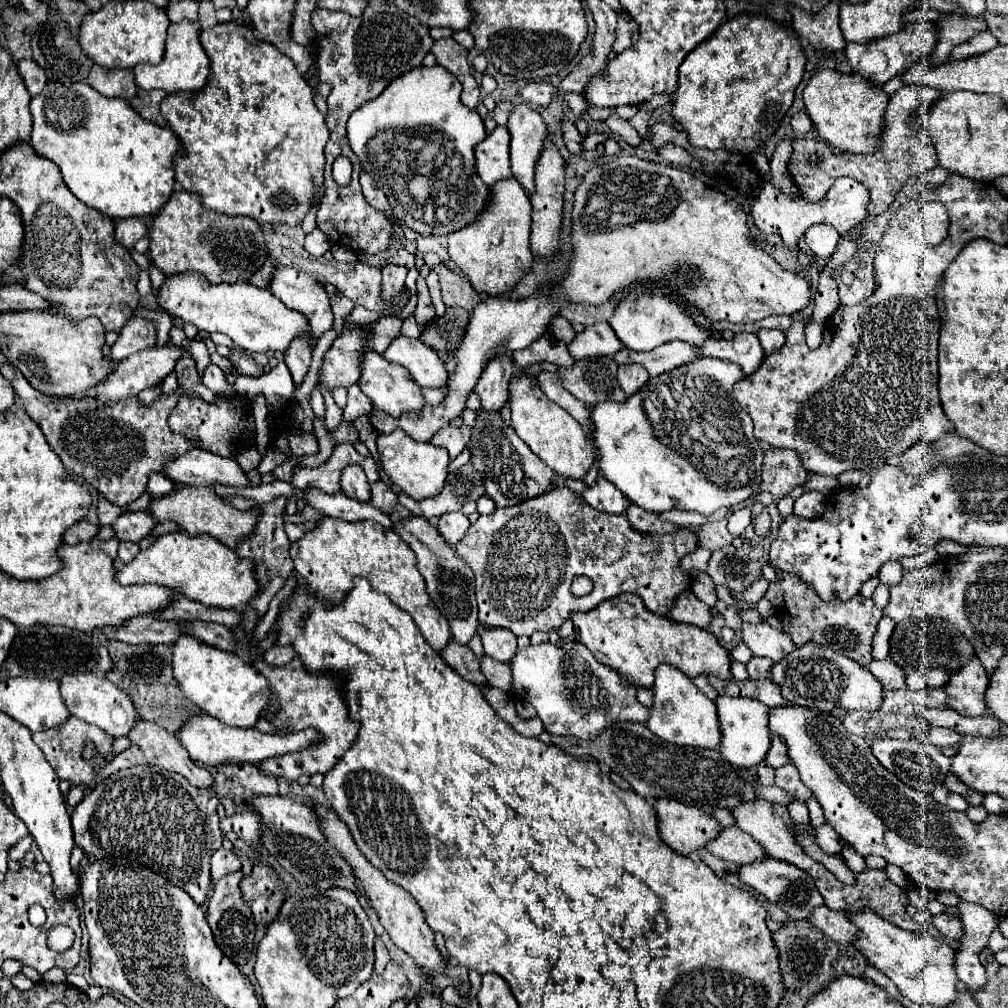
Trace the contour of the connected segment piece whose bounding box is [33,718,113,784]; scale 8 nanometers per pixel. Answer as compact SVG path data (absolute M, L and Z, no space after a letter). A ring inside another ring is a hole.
M69 718L63 726L57 726L55 730L45 730L45 732L39 732L39 734L33 734L33 738L35 738L35 744L43 750L45 760L57 772L57 776L61 780L71 780L73 784L83 784L83 782L91 784L93 778L95 778L95 766L97 764L109 764L109 760L105 760L105 754L109 754L113 750L113 738L111 736L103 734L103 730L99 730L93 724L83 722L79 718ZM85 742L95 742L95 746L99 750L97 758L93 758L93 760L81 758Z

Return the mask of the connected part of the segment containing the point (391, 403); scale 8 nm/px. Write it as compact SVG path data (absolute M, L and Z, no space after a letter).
M375 350L363 352L361 378L359 378L357 384L363 390L363 394L373 402L375 408L379 408L379 410L383 410L391 416L399 416L399 414L405 414L405 412L411 412L411 410L421 410L423 404L425 404L423 396L421 396L421 388L415 384L411 374L407 374L407 370L403 366L385 360Z

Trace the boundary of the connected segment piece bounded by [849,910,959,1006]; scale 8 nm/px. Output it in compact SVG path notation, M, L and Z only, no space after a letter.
M871 910L849 916L859 926L859 938L853 946L867 956L871 966L889 976L905 998L929 1006L951 1006L957 1002L959 978L955 972L955 950L945 940L937 940L929 934L905 932L877 914L871 914Z

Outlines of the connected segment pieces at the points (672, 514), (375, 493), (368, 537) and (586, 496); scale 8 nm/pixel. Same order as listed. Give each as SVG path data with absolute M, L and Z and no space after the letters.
M721 508L721 510L717 510L713 516L709 516L709 518L705 518L705 516L697 514L697 512L685 512L685 510L669 510L669 512L659 514L659 518L661 518L663 522L673 522L673 524L677 524L677 526L697 530L697 528L701 528L703 524L717 522L717 520L721 520L721 518L725 518L725 516L723 516L723 508Z
M377 480L375 484L371 484L371 504L375 508L391 514L397 504L397 494L389 484L385 484L383 480Z
M323 518L319 526L307 530L303 538L291 544L291 558L295 562L297 574L307 582L311 594L325 606L335 606L337 602L341 602L347 592L353 590L353 578L361 576L369 580L373 590L387 594L395 606L411 614L423 638L437 654L441 654L441 650L447 646L451 638L449 624L445 616L433 606L425 590L425 580L417 570L415 554L411 554L409 546L399 538L395 530L387 530L371 522Z
M603 474L597 476L593 486L587 486L581 494L585 504L599 512L609 512L609 514L625 514L629 500L611 484Z

